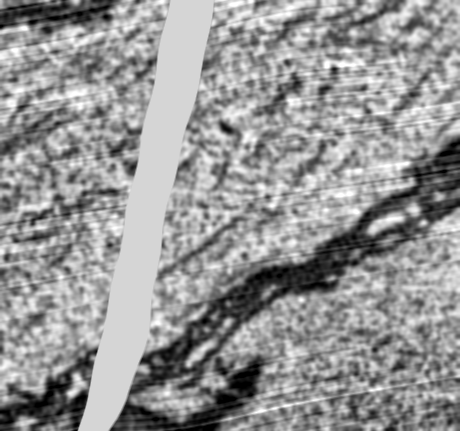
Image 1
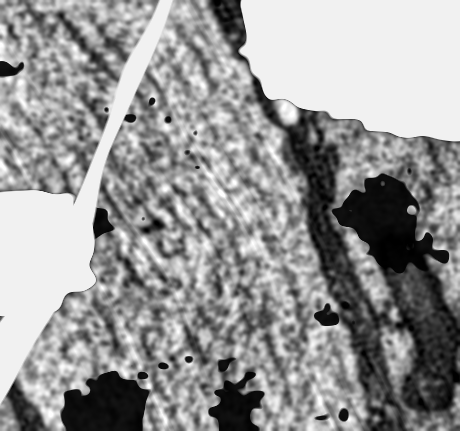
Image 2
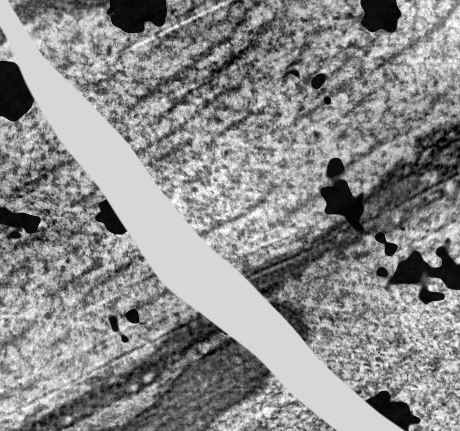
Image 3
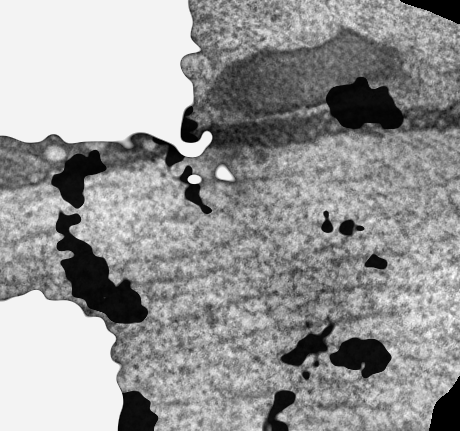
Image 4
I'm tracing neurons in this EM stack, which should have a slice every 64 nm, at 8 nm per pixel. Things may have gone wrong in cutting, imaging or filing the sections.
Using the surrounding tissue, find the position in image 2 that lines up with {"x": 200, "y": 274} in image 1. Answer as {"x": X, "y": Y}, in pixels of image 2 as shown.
{"x": 292, "y": 290}

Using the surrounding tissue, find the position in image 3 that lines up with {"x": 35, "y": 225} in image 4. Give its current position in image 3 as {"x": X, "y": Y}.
{"x": 420, "y": 102}

